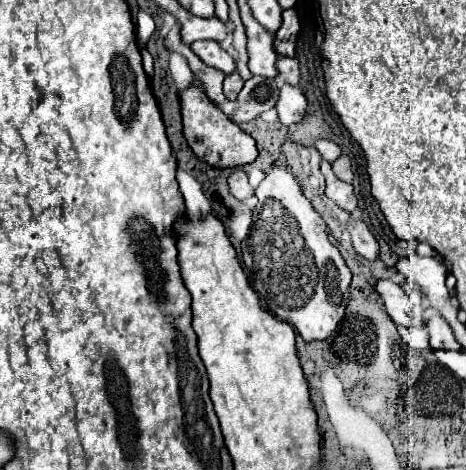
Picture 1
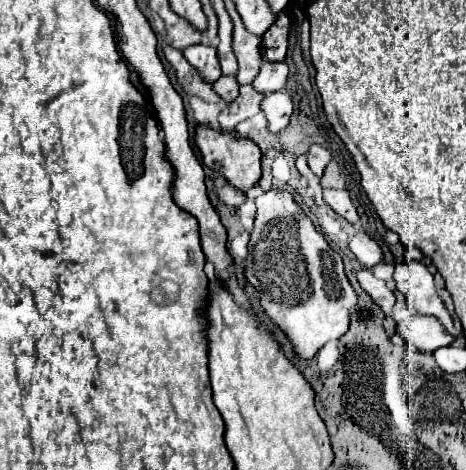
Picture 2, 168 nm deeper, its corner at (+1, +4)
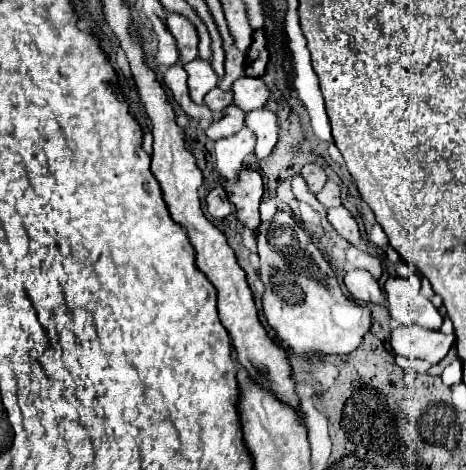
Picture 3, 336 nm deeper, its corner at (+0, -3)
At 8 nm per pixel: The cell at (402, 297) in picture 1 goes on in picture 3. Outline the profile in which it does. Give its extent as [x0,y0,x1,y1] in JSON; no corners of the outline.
[344,269,386,305]

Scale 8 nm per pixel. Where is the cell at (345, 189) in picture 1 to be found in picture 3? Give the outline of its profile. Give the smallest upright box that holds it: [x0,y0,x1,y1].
[328,205,360,245]

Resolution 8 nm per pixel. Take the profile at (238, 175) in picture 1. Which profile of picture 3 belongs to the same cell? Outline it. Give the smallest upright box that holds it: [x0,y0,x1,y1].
[206,185,232,219]

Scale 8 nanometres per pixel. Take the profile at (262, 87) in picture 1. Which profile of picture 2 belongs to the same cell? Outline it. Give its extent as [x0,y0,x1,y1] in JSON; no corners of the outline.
[219,84,263,132]

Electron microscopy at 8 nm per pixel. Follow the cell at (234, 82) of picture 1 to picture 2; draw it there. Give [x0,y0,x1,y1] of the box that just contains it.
[213,76,239,102]

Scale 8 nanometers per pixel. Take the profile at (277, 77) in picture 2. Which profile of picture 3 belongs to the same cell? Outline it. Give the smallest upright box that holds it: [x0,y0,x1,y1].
[232,77,270,113]

